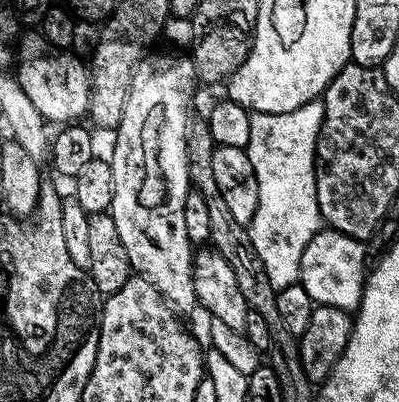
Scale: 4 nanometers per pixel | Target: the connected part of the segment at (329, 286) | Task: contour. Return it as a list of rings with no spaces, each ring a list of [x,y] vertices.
[[[323,228],[312,238],[300,260],[298,277],[308,296],[320,306],[331,306],[351,312],[362,302],[362,289],[366,287],[366,250],[359,239],[339,230]]]

